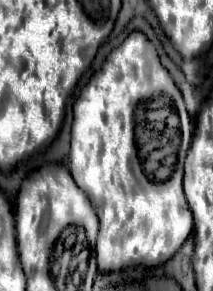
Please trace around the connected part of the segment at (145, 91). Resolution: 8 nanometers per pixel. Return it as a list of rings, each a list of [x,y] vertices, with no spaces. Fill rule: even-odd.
[[[134,30],[118,48],[110,52],[110,56],[102,66],[102,74],[94,74],[94,78],[84,86],[84,90],[80,92],[74,104],[68,164],[70,164],[70,174],[74,176],[74,182],[90,196],[92,204],[96,206],[96,212],[100,218],[96,260],[98,260],[98,268],[104,272],[122,270],[132,264],[160,266],[178,252],[178,248],[184,244],[184,240],[190,236],[194,228],[192,212],[182,192],[182,166],[178,164],[178,168],[172,172],[172,176],[166,182],[152,182],[146,178],[140,166],[140,158],[136,154],[134,110],[138,102],[142,102],[144,98],[152,98],[162,92],[168,94],[174,100],[174,104],[184,104],[184,98],[178,86],[174,84],[170,72],[162,66],[152,42],[146,38],[144,32]]]

